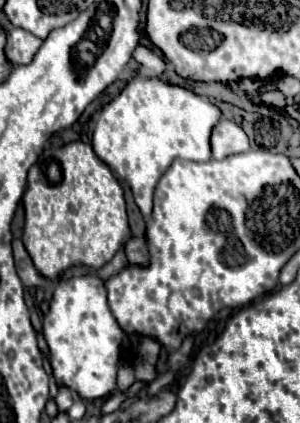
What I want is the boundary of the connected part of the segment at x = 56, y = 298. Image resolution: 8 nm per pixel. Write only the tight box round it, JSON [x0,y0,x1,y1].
[43,275,125,401]

